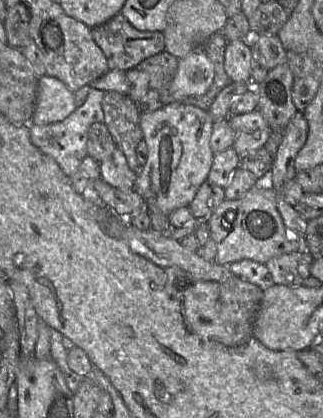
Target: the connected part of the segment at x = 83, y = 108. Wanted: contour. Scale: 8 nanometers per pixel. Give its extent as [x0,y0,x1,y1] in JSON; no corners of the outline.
[30,87,105,177]

